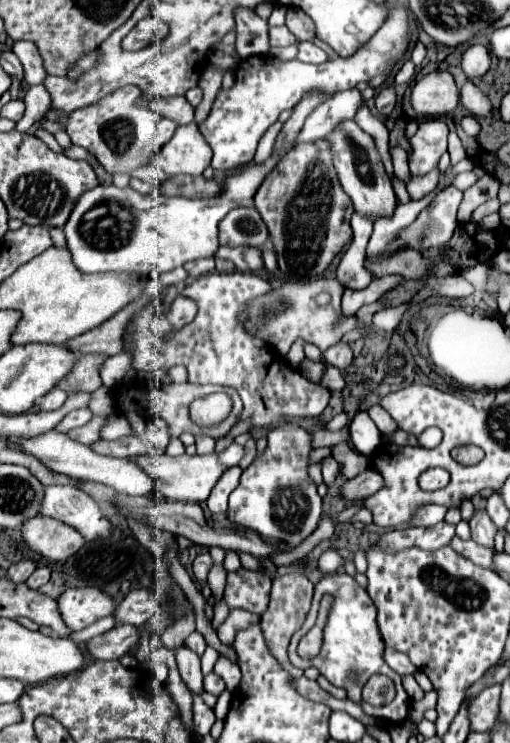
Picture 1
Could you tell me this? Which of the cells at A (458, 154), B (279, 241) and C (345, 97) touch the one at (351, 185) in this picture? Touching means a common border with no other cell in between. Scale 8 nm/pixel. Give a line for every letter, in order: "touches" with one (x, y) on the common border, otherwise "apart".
A: apart
B: touches (338, 176)
C: touches (338, 126)

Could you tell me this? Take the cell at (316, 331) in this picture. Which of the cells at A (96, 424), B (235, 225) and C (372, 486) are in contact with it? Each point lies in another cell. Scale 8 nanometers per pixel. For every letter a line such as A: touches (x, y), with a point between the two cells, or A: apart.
A: apart
B: apart
C: apart

